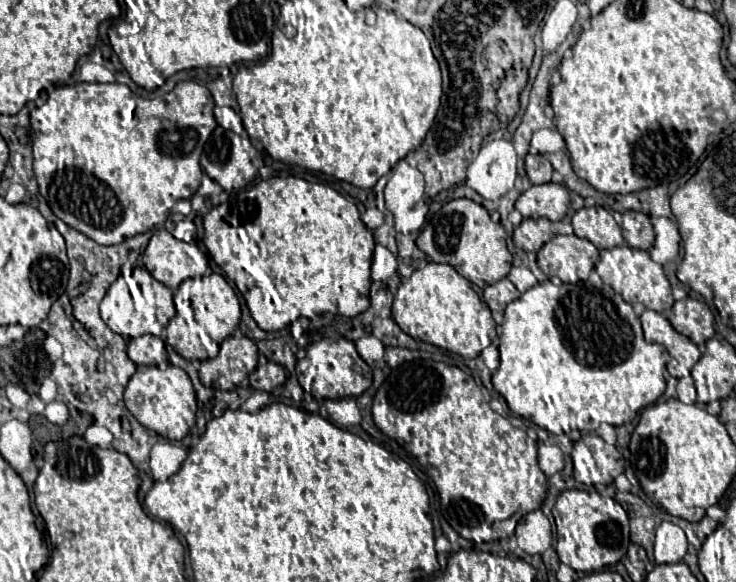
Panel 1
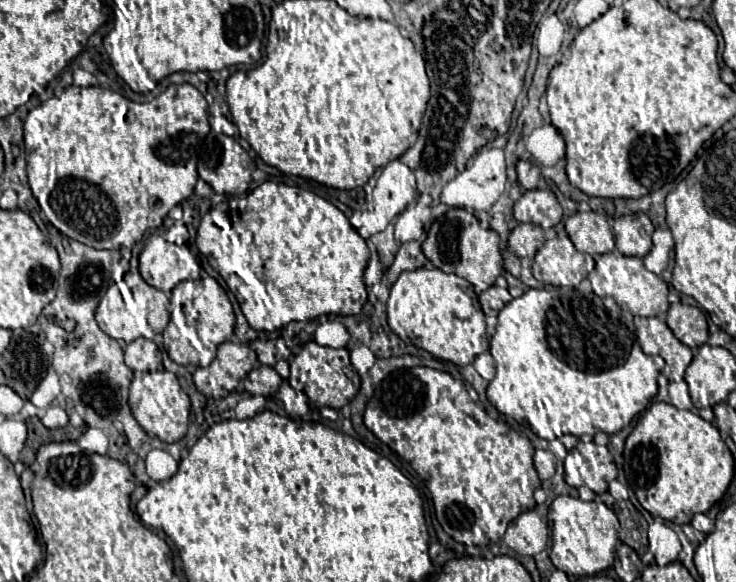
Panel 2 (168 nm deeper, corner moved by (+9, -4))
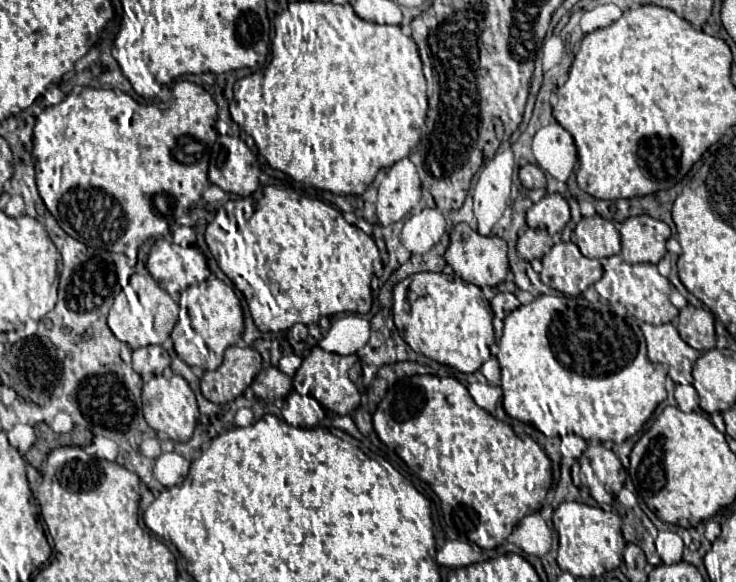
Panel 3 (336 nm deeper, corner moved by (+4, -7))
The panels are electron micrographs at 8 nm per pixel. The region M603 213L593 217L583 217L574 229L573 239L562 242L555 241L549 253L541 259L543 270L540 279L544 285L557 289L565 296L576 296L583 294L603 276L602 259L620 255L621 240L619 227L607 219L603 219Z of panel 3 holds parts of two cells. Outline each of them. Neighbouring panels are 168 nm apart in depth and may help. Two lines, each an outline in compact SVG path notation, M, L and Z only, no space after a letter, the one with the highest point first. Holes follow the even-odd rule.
M603 213L593 217L583 217L574 229L573 240L585 257L602 261L606 257L620 255L621 240L619 227L607 219Z
M573 239L555 241L541 263L540 279L543 284L565 296L583 294L603 276L602 262L585 257Z

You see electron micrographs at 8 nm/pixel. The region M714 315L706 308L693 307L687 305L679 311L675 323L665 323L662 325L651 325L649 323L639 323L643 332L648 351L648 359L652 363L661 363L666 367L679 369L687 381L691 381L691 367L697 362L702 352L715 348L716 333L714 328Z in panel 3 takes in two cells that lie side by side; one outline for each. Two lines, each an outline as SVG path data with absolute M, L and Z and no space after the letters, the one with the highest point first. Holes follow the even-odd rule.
M687 305L679 311L675 326L685 343L700 352L715 348L714 315L706 308Z
M639 323L652 363L661 363L666 367L679 369L687 381L691 381L691 367L697 362L702 352L693 349L681 339L675 323L651 325Z

